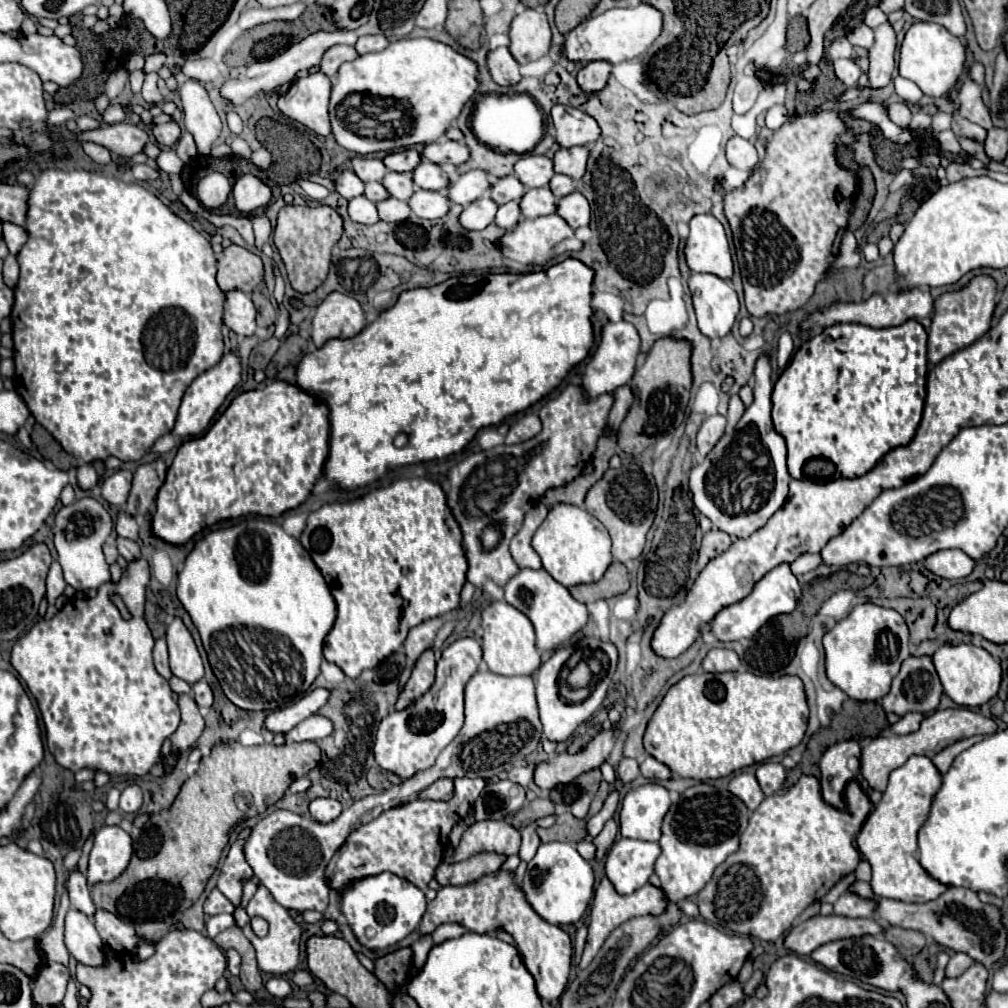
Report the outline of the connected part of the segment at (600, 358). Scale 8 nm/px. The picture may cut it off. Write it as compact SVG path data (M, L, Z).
M618 321L618 323L606 323L600 333L600 343L596 351L592 353L592 359L586 365L586 371L582 373L582 391L586 399L596 399L604 393L614 393L618 387L626 385L636 367L636 357L640 351L640 337L632 323Z

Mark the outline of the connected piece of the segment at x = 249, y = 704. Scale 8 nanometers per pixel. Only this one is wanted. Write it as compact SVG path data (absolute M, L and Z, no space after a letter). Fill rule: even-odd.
M248 517L248 519L244 519L244 521L240 521L232 527L208 533L204 539L200 539L194 545L194 549L190 551L190 555L184 561L184 571L178 575L178 599L180 599L180 603L184 605L184 609L188 611L188 615L192 617L194 625L200 631L202 645L208 653L208 661L212 665L212 671L214 671L216 679L222 685L224 695L236 707L246 709L246 711L278 711L278 709L284 709L286 705L304 697L308 693L310 685L314 683L314 679L320 675L320 665L324 661L324 655L322 655L324 639L326 639L326 633L330 633L330 629L336 621L334 597L332 597L330 587L326 585L322 573L318 573L318 567L314 565L314 561L310 561L310 555L306 553L306 549L302 549L300 541L294 539L292 535L288 535L280 525L260 521L260 517Z

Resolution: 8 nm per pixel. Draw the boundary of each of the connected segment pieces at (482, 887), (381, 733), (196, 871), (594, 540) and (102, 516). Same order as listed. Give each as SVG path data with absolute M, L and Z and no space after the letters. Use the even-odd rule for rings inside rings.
M500 871L500 873L486 875L470 885L438 889L436 899L428 903L428 909L422 917L420 933L432 933L438 925L452 923L452 921L476 933L494 933L498 927L508 931L514 937L514 943L520 951L526 969L536 981L536 991L540 999L550 1005L558 1005L558 999L562 997L568 983L572 941L560 927L550 925L536 915L536 911L524 899L524 893L514 885L512 873Z
M472 637L458 639L442 651L442 657L438 659L438 667L436 667L434 687L430 687L420 699L412 701L406 709L392 711L382 719L378 733L376 733L376 757L374 757L382 771L390 771L390 773L400 775L402 779L410 779L418 771L426 771L434 765L436 757L442 753L442 749L446 745L450 745L454 741L454 737L460 733L460 729L464 725L464 687L466 687L468 679L476 673L480 661L482 661L482 647Z
M290 741L280 747L244 747L240 743L216 745L208 757L202 757L196 775L186 779L172 807L146 821L126 871L118 879L98 883L90 889L96 907L106 909L132 925L180 919L180 915L202 895L206 881L218 865L222 849L228 845L230 829L246 819L246 811L236 805L236 795L250 795L250 811L254 809L254 803L260 803L258 813L264 813L284 797L294 779L308 775L318 761L320 749L312 741Z
M560 503L552 507L544 523L534 533L532 547L540 555L544 569L564 587L580 583L596 583L602 579L608 565L612 563L610 535L606 527L586 509L580 509L576 505Z
M84 497L74 501L68 507L62 507L56 513L56 527L54 527L54 545L58 551L58 563L64 571L64 581L74 589L98 589L102 583L110 581L108 563L104 561L102 545L112 531L110 513L92 497Z

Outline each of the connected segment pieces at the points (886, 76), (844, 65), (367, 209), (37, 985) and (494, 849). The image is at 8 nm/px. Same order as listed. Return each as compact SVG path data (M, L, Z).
M882 23L874 31L876 31L876 43L868 53L868 59L870 59L868 83L870 87L884 87L888 85L892 71L894 71L896 31L890 23Z
M838 59L838 61L834 61L834 71L836 71L836 77L840 81L844 81L846 85L856 85L860 75L862 75L860 65L854 63L852 59Z
M364 195L348 201L348 215L352 221L362 223L362 225L374 225L380 221L376 205L372 201L368 201Z
M46 961L44 969L34 979L34 1001L46 1005L58 1005L66 995L68 971L60 963Z
M478 821L466 829L456 849L446 851L444 861L456 863L478 853L516 855L520 849L520 831L506 821Z

